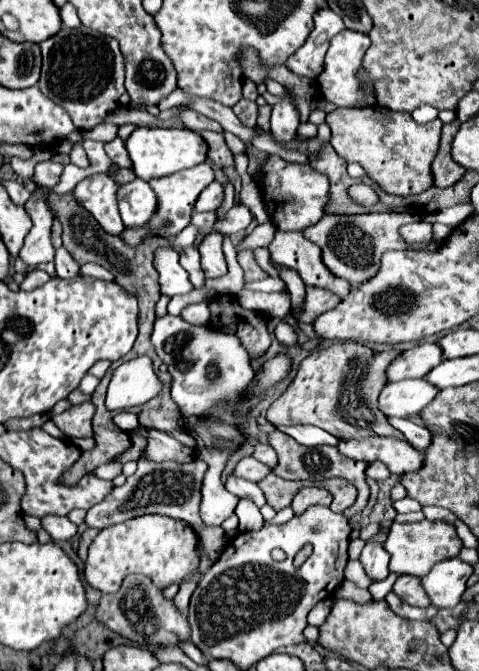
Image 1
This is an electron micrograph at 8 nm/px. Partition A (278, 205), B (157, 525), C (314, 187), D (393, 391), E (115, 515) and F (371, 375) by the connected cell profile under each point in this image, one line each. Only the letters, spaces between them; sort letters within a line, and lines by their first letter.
A C
B
D
E
F

